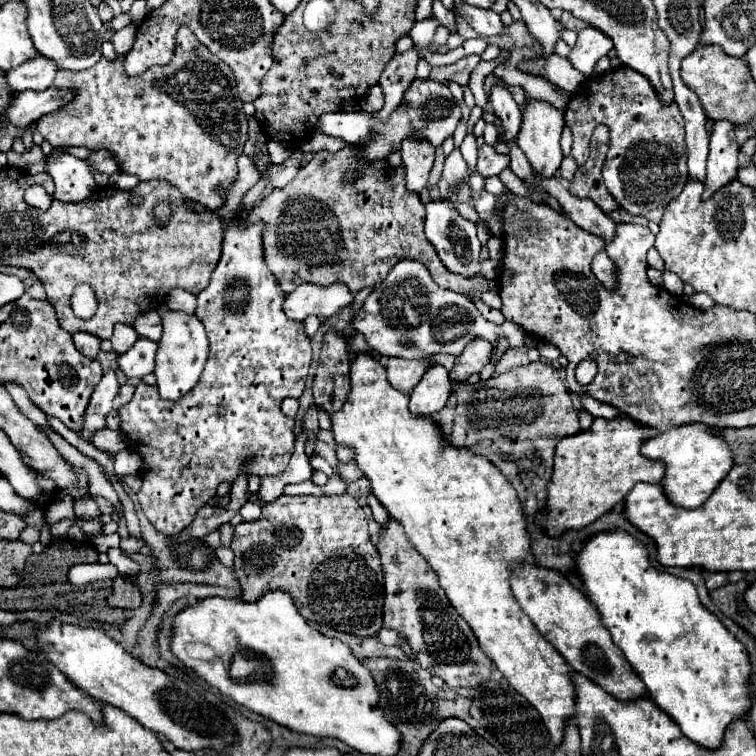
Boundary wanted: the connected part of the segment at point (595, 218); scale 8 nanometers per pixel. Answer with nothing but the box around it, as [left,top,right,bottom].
[537,177,617,241]

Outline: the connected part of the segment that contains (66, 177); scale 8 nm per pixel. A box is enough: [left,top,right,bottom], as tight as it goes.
[43,153,97,203]

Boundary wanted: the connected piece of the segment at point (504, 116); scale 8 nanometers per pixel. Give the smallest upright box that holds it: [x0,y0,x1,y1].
[489,85,523,143]

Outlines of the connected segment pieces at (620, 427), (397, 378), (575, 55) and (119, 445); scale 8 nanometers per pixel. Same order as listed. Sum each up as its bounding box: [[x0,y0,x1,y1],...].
[[545,415,665,533],[387,359,429,393],[567,27,613,75],[91,429,127,453]]

